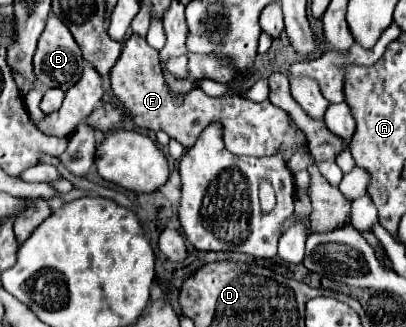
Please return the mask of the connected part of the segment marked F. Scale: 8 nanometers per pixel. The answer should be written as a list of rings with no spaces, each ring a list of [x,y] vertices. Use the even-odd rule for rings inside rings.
[[[131,34],[125,44],[117,64],[109,72],[111,90],[117,100],[133,120],[135,126],[159,132],[163,130],[169,138],[181,142],[185,148],[191,148],[199,134],[211,124],[219,122],[223,126],[225,148],[235,156],[273,156],[283,154],[287,162],[295,152],[309,152],[305,134],[295,128],[291,118],[273,106],[269,100],[255,104],[249,100],[239,100],[239,96],[211,98],[201,90],[191,90],[175,94],[163,80],[163,70],[159,66],[159,52],[147,44],[139,34]]]

